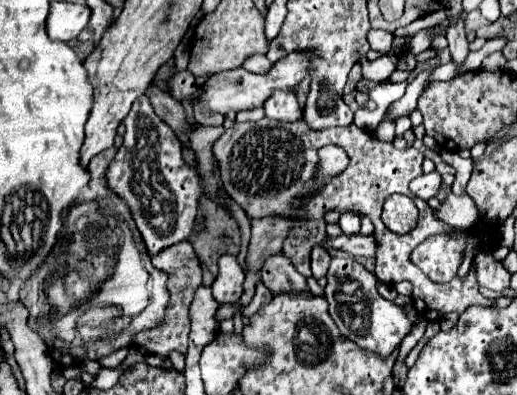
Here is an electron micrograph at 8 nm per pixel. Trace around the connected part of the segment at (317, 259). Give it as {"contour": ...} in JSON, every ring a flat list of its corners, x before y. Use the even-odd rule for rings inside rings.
{"contour":[[316,246,312,250,312,276,316,280,322,278,322,276,326,276,328,266,330,266,330,254,322,246]]}

